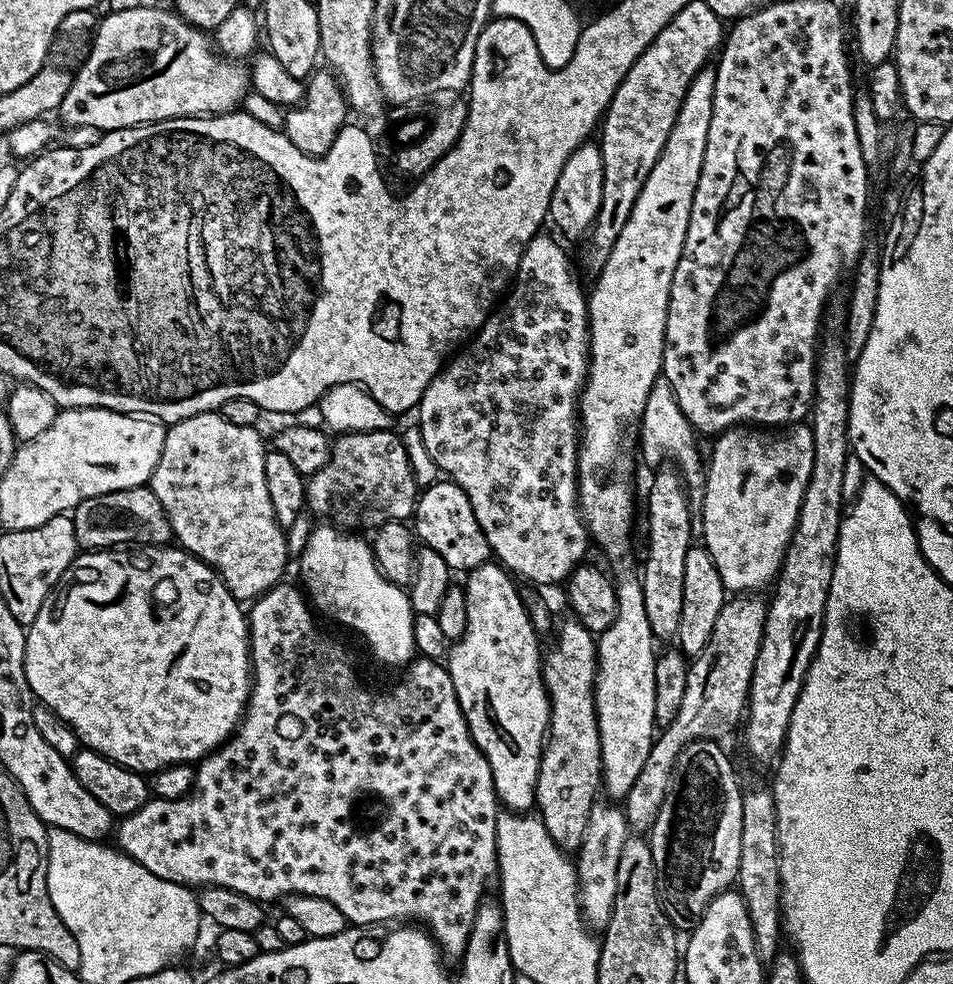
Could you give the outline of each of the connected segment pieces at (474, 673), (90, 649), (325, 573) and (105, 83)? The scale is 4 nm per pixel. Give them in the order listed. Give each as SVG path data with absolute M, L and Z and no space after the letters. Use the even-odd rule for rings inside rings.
M485 562L479 564L477 568L467 573L466 582L463 581L462 587L466 598L466 630L460 640L451 645L446 657L446 667L450 678L454 682L454 694L458 694L458 706L462 706L462 714L466 718L466 726L472 735L472 741L478 746L478 750L490 762L490 774L494 782L496 799L507 811L517 814L524 814L535 805L536 802L536 783L538 782L538 770L540 769L540 756L544 752L544 741L548 734L548 719L550 718L550 702L548 701L548 691L544 685L542 675L542 647L536 639L538 633L536 627L530 622L528 610L524 606L524 598L521 589L516 589L517 581L499 563Z
M145 544L131 550L124 546L111 550L84 550L72 561L72 567L64 573L64 579L52 595L46 598L42 610L38 610L38 618L27 625L24 669L33 697L54 710L58 718L65 720L76 731L81 745L91 748L93 752L101 752L131 772L155 774L172 764L192 764L203 760L216 751L239 726L244 708L248 705L248 694L252 691L252 649L248 645L248 617L241 601L224 585L216 569L179 546ZM175 576L184 583L180 588L180 596L174 597L165 608L155 608L152 603L156 600L156 587L163 580L172 580Z
M317 524L320 525L309 534L300 556L302 588L311 607L364 636L378 663L405 665L416 652L409 593L389 582L378 570L372 545L365 537L364 540L360 537L363 535L332 524Z
M120 8L117 12L110 13L97 26L96 36L94 32L84 58L84 65L78 70L75 69L70 90L66 90L58 109L58 116L61 116L66 123L70 124L69 126L96 126L103 130L111 130L114 128L132 128L136 124L150 124L153 120L169 120L175 116L211 116L221 112L233 111L250 91L249 69L239 59L229 59L225 55L221 55L214 47L207 31L195 28L193 24L180 17L179 12L175 10L167 12L164 8Z

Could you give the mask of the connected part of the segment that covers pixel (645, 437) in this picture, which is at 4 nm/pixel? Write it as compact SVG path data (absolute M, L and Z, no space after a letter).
M663 378L656 381L656 387L652 388L650 398L646 398L646 410L640 417L638 433L640 432L640 452L650 459L656 460L659 456L669 456L671 463L675 465L685 485L692 490L703 489L705 469L702 467L702 456L696 449L697 433L692 424L682 414L682 410L676 401L676 395L672 392L670 382Z

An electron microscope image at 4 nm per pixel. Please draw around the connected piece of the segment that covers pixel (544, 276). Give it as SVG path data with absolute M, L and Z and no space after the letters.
M538 234L524 247L520 265L514 277L510 291L499 301L498 307L489 315L488 320L451 357L450 362L426 386L418 405L420 412L420 440L428 451L428 456L441 468L445 477L451 478L470 498L470 506L474 510L474 518L478 518L478 526L482 526L482 534L486 534L486 542L490 542L493 557L513 577L521 581L529 580L529 585L556 584L567 581L581 563L580 560L590 548L588 529L584 526L584 517L580 515L580 501L576 487L576 449L578 447L578 393L582 387L581 377L576 377L572 368L587 369L588 366L588 301L586 292L580 289L576 276L572 273L572 264L564 253L561 241L555 235Z

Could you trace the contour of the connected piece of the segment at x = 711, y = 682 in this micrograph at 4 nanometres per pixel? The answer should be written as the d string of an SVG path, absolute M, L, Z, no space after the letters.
M736 594L725 599L722 610L718 610L710 642L706 642L706 650L702 650L702 654L695 656L687 665L688 677L682 706L678 707L674 720L653 739L650 755L638 773L638 779L622 798L624 816L633 833L644 834L654 826L672 781L676 759L684 747L695 740L719 741L720 736L726 735L745 715L748 687L754 674L754 658L758 658L758 646L762 642L768 613L763 599L752 598L748 594Z

